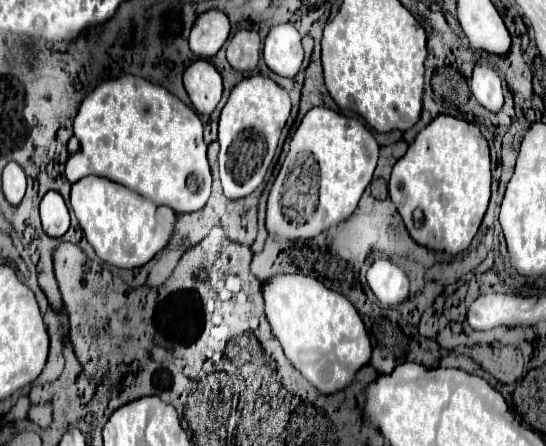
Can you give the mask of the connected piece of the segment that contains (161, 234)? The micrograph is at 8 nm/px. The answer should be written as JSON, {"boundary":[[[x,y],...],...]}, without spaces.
{"boundary":[[[84,176],[72,184],[70,204],[94,252],[118,268],[138,268],[150,262],[168,246],[176,228],[176,214],[168,206],[156,206],[136,196],[136,192],[100,176]]]}

